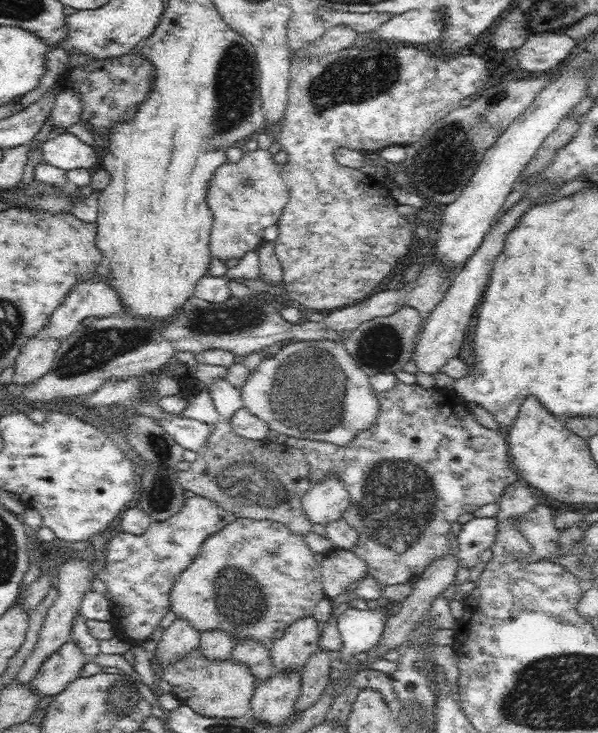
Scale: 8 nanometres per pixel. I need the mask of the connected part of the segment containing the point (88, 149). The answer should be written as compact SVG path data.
M72 134L51 136L42 144L42 160L62 170L98 167L98 154L94 148Z

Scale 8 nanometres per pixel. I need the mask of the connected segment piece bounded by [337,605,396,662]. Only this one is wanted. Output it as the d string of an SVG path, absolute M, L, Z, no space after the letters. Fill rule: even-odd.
M388 605L377 610L357 610L350 607L338 616L338 630L342 637L339 658L352 662L354 654L369 652L375 647L383 633L385 622L396 614L396 607Z

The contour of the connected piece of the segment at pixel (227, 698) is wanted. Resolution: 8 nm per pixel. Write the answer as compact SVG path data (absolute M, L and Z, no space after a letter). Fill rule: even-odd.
M200 646L181 656L175 663L168 663L159 667L157 673L171 685L171 692L194 713L202 716L241 717L250 711L250 700L256 684L256 677L252 675L246 664L234 659L210 660L204 656Z

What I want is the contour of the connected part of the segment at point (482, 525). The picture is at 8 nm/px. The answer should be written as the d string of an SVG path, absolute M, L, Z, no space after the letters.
M474 518L462 525L458 533L460 543L456 553L458 566L472 570L480 560L480 554L492 549L498 533L498 521L495 518Z

